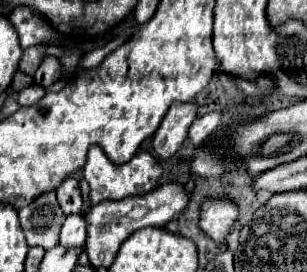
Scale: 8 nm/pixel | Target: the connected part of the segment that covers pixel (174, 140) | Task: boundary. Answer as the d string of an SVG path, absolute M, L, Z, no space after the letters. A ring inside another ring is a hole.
M172 103L160 127L154 133L152 147L160 159L170 159L186 139L188 127L196 119L194 103Z

